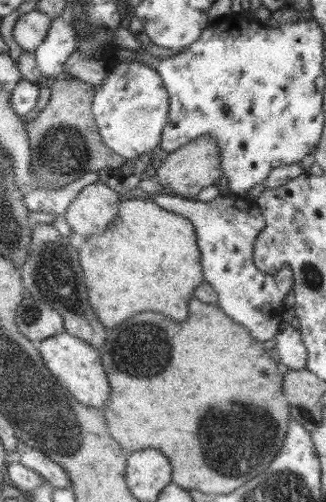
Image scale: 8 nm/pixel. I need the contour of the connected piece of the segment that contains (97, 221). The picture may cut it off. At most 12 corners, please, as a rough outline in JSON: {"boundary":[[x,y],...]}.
{"boundary":[[85,186],[63,215],[74,240],[101,234],[117,216],[120,194]]}

